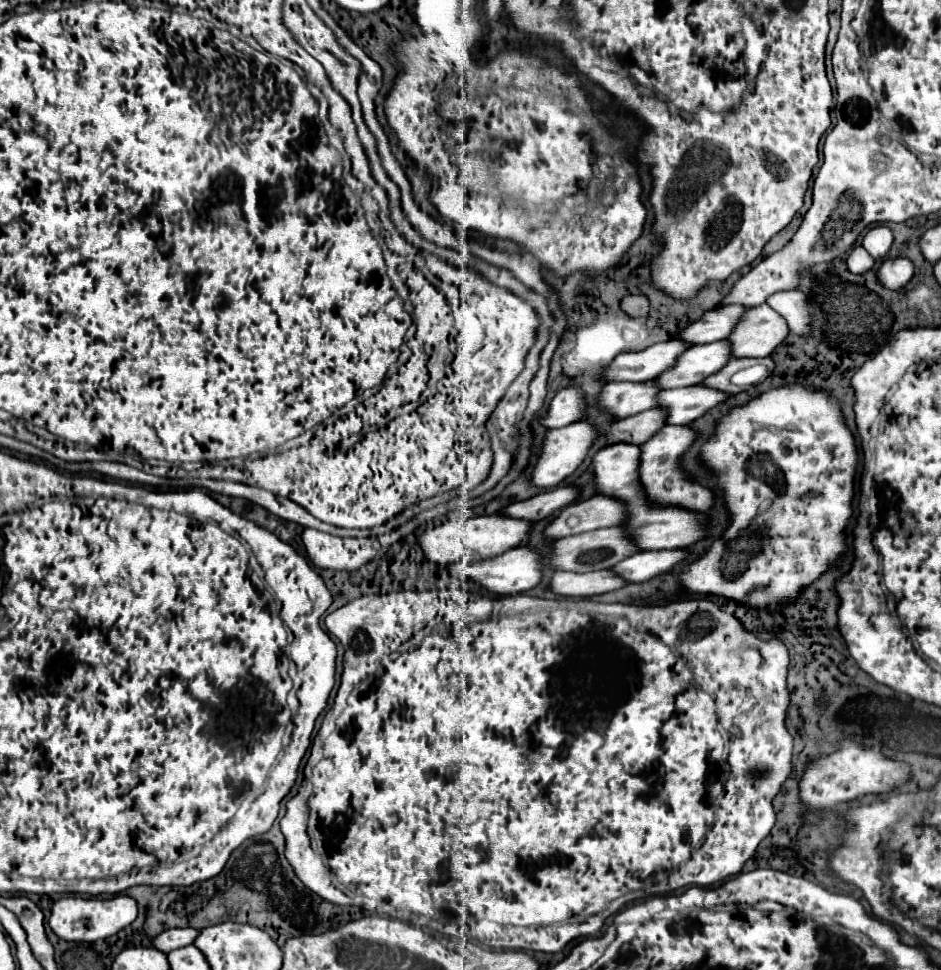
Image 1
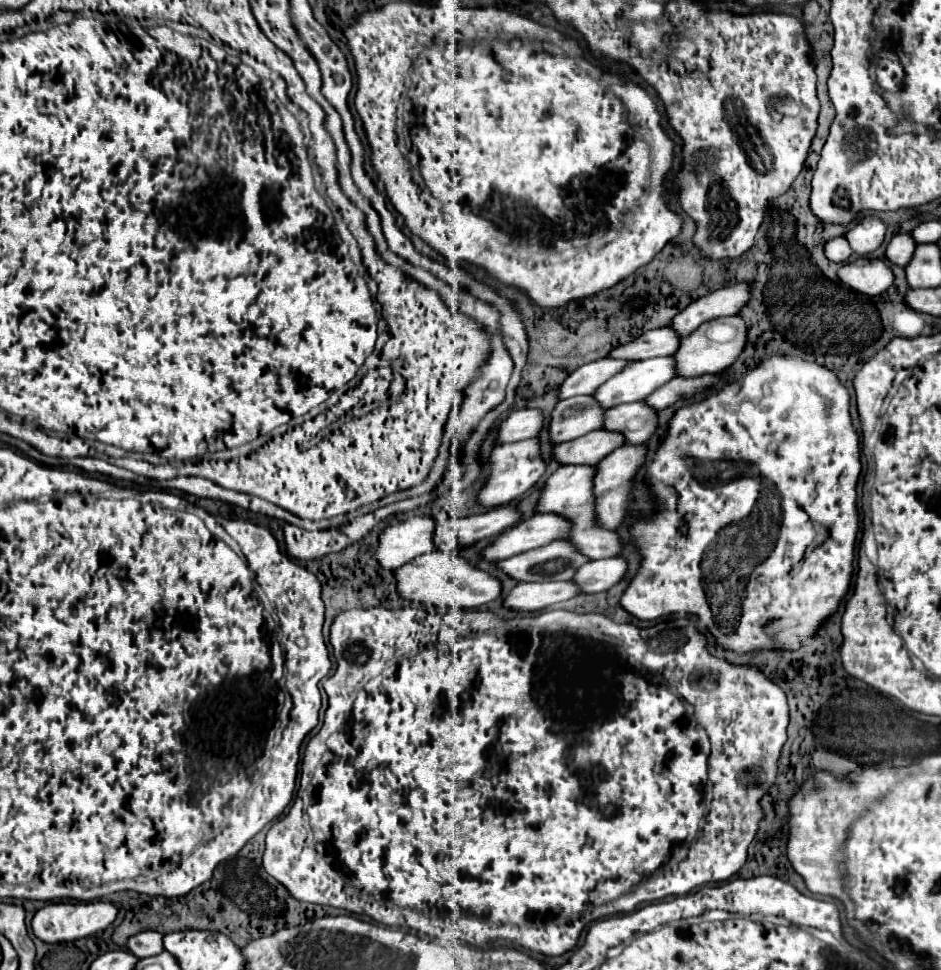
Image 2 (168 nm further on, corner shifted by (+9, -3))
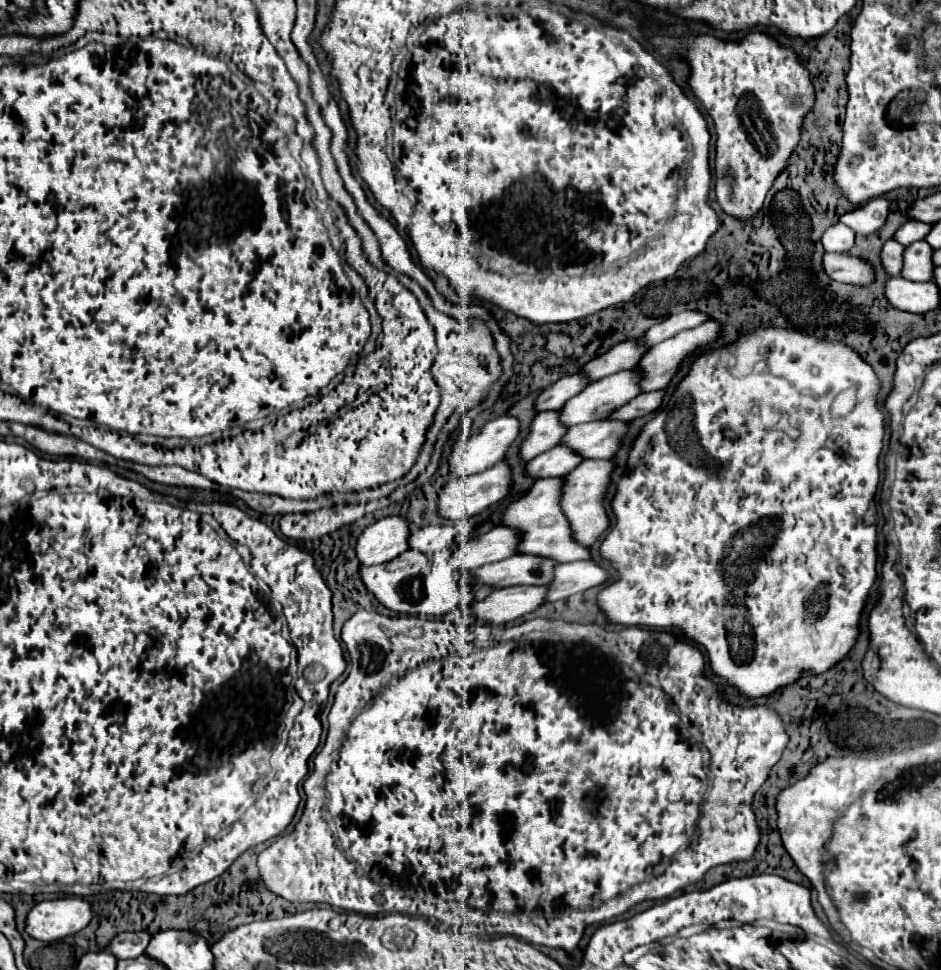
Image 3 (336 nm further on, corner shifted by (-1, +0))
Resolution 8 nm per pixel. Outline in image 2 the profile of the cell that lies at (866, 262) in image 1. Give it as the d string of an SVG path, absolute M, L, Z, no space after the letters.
M843 236L833 238L833 240L829 240L829 242L825 244L825 256L827 256L829 260L837 262L837 264L849 262L851 254L853 254L853 252L851 252L851 246L849 246L849 242L847 242Z

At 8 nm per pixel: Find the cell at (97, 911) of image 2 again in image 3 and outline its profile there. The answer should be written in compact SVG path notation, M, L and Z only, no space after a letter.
M51 899L37 903L27 915L27 933L39 941L57 941L85 929L93 909L83 899Z

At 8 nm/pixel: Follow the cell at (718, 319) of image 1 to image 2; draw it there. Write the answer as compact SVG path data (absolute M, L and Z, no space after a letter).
M657 328L641 334L639 338L613 348L607 356L609 358L621 358L629 362L637 360L647 360L647 358L657 358L657 356L669 356L675 354L679 346L681 336L675 334L675 330L669 328Z

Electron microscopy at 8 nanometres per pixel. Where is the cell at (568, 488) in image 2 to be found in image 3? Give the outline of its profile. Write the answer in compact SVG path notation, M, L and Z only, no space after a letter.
M549 477L537 479L531 491L521 497L519 501L511 503L503 515L503 525L517 527L523 533L523 541L519 545L519 553L533 553L533 555L547 555L559 559L561 563L591 559L591 549L581 545L561 509L561 495L563 495L563 477Z

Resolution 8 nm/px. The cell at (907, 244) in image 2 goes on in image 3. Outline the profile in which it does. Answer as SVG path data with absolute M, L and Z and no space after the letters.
M889 239L881 249L881 263L889 271L889 275L893 275L893 277L901 275L903 251L905 251L905 247L895 239Z

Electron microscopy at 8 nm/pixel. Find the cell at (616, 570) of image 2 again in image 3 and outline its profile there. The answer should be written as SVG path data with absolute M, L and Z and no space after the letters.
M573 561L559 565L555 579L551 581L551 595L549 601L567 599L575 593L587 591L591 587L599 587L609 579L607 569L603 569L595 561Z

